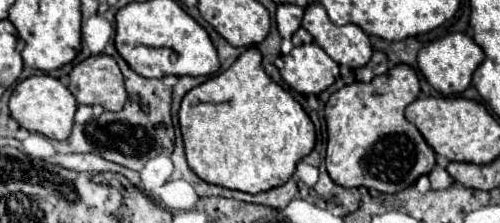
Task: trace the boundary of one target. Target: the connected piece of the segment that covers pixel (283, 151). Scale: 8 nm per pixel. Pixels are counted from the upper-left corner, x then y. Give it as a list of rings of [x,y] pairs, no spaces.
[[[256,48],[242,52],[226,74],[234,78],[234,94],[230,94],[226,102],[210,102],[210,106],[230,106],[230,102],[234,102],[234,106],[242,106],[242,110],[250,114],[250,122],[254,122],[254,134],[258,134],[258,138],[254,138],[246,150],[198,150],[198,146],[206,146],[206,134],[198,134],[198,122],[194,122],[194,114],[190,114],[190,110],[194,110],[194,106],[206,106],[206,102],[190,102],[190,98],[184,98],[180,106],[180,130],[188,166],[208,184],[248,194],[282,186],[294,174],[296,164],[312,152],[316,142],[314,124],[292,94],[264,72],[262,54]]]

